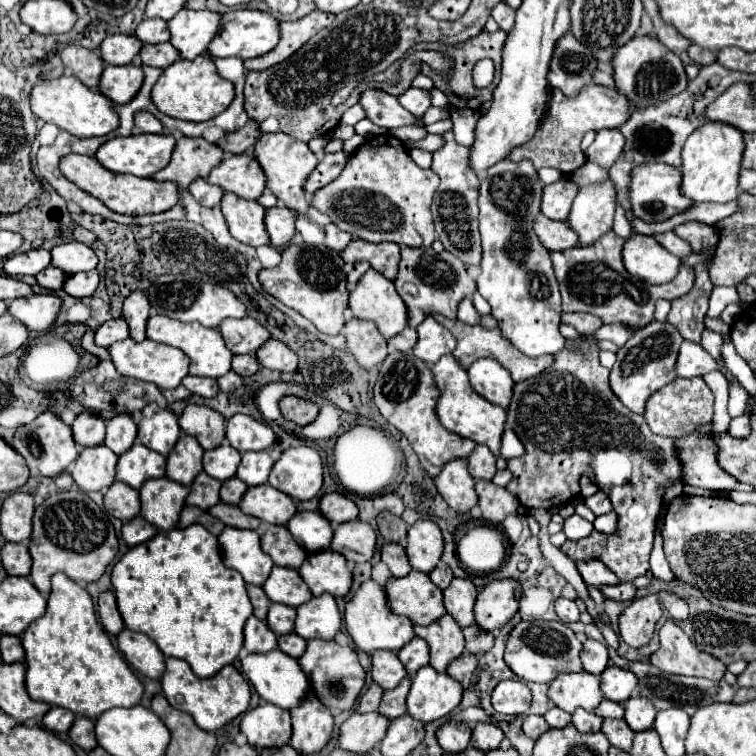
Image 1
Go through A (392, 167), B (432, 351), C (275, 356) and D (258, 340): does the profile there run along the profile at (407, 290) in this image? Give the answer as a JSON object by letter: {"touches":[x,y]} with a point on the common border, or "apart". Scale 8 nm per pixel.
{"A":{"touches":[415,246]},"B":{"touches":[423,319]},"C":"apart","D":"apart"}

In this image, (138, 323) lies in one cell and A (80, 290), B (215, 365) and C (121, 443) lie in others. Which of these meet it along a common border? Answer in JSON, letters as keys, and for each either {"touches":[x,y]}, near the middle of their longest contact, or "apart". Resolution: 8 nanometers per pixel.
{"A":"apart","B":{"touches":[146,325]},"C":"apart"}

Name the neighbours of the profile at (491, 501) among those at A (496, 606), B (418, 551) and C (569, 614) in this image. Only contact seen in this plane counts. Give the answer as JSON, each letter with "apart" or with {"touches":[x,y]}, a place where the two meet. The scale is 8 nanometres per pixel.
{"A":"apart","B":"apart","C":"apart"}

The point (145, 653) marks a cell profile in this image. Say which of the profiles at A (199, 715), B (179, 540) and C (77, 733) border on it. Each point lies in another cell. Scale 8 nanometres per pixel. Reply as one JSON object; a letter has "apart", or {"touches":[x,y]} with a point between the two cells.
{"A":{"touches":[164,668]},"B":{"touches":[149,637]},"C":"apart"}

